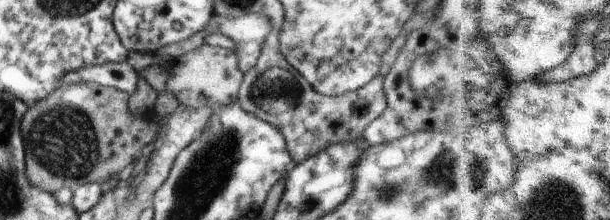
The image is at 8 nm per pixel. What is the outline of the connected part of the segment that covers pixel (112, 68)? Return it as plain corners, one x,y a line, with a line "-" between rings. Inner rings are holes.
127,62
104,63
97,65
87,64
77,71
68,73
62,79
61,84
93,82
132,95
132,93
136,93
138,77
140,77
138,71

